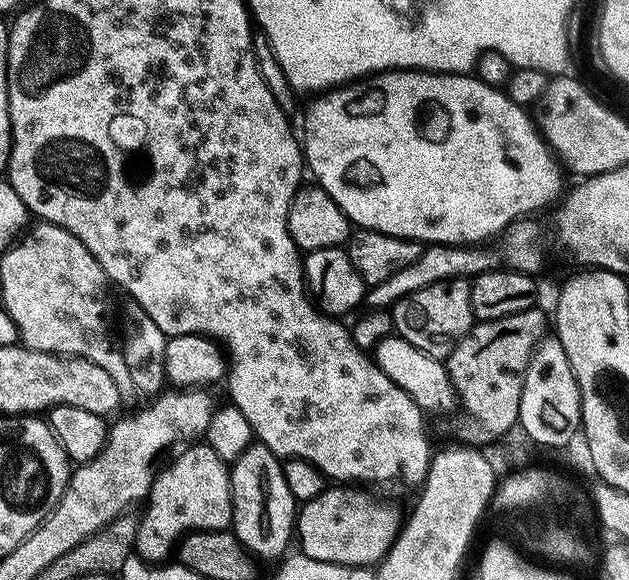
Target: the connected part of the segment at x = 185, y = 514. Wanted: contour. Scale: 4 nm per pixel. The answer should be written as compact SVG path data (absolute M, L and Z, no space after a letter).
M201 442L196 446L186 447L186 452L166 470L165 473L158 475L153 483L152 491L149 493L147 499L147 506L149 509L145 512L145 517L139 520L139 525L137 527L137 537L135 539L135 552L136 555L140 556L142 560L146 560L148 564L164 564L170 559L169 556L174 555L175 549L180 545L181 541L189 535L190 532L223 532L226 531L232 525L233 522L233 477L231 475L230 465L223 462L223 458L219 458L219 454L215 454L215 450L211 450L208 443Z

